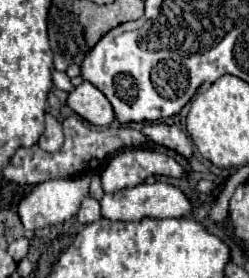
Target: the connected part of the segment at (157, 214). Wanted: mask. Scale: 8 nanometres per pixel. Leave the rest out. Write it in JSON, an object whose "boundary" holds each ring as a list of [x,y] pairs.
{"boundary":[[[156,181],[152,185],[142,183],[138,187],[132,189],[122,189],[116,193],[106,193],[100,201],[102,205],[102,217],[110,219],[110,221],[140,221],[140,219],[164,219],[164,217],[182,217],[190,211],[190,201],[186,199],[186,195],[168,183]]]}

